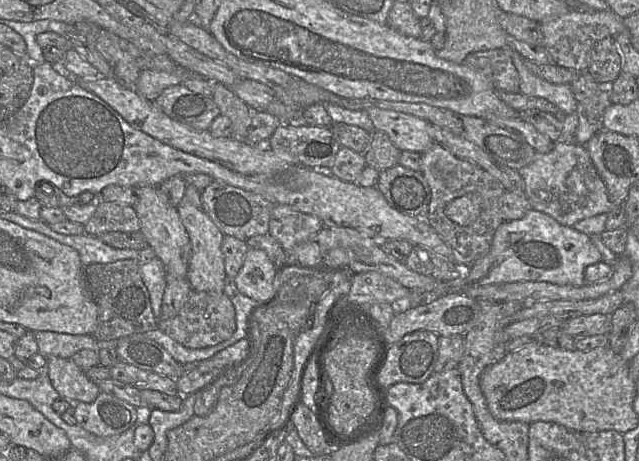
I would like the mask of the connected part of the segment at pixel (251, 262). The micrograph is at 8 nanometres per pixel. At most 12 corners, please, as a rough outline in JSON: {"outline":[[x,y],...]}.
{"outline":[[249,248],[235,284],[265,302],[279,270],[263,250]]}

